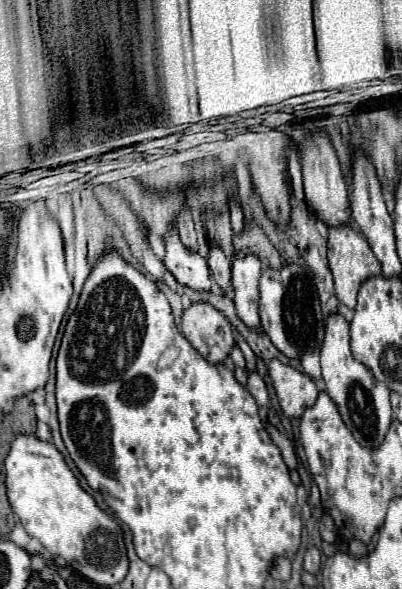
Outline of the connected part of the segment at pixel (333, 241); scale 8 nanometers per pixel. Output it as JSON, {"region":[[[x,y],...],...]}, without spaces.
{"region":[[[336,225],[328,229],[328,263],[330,263],[330,271],[334,275],[334,285],[336,285],[336,299],[344,305],[348,305],[350,309],[356,307],[356,295],[358,289],[362,285],[364,279],[368,279],[370,275],[380,275],[382,273],[382,265],[380,261],[374,257],[366,237],[352,225]]]}

